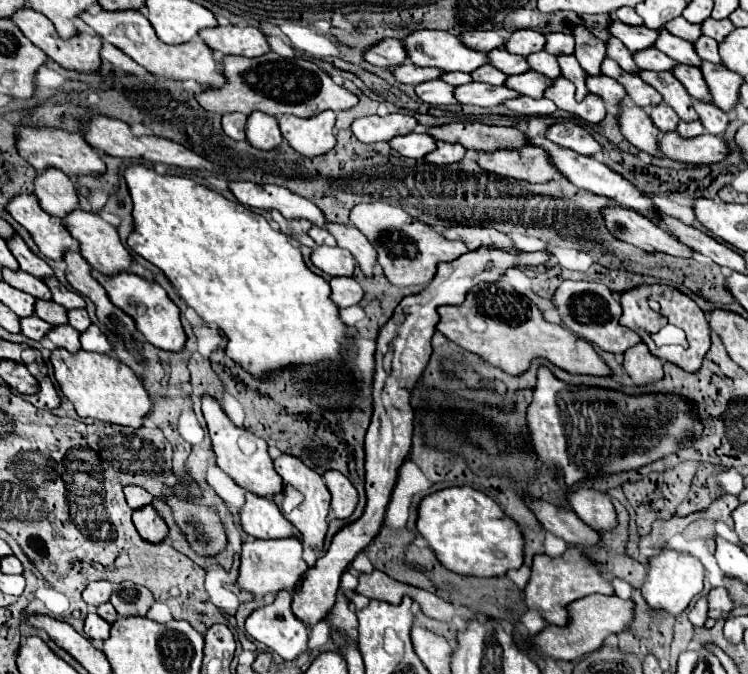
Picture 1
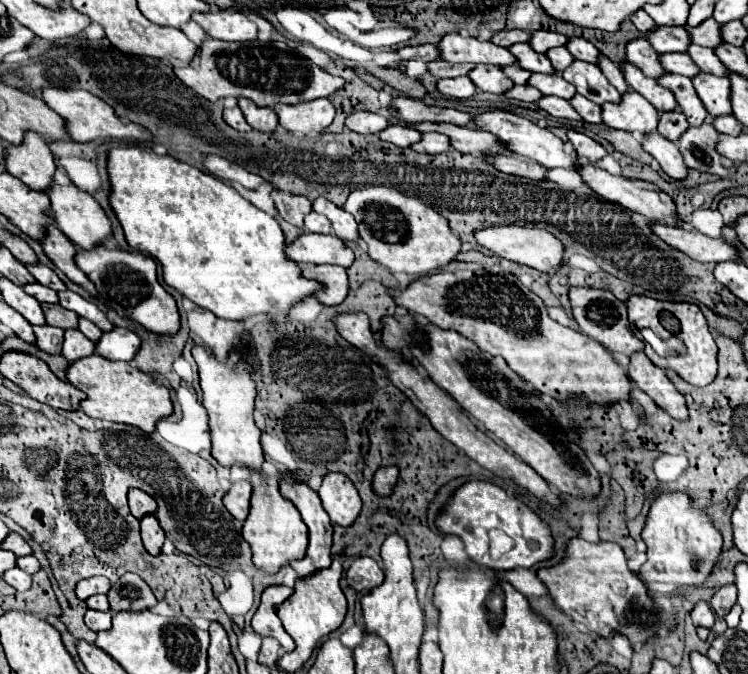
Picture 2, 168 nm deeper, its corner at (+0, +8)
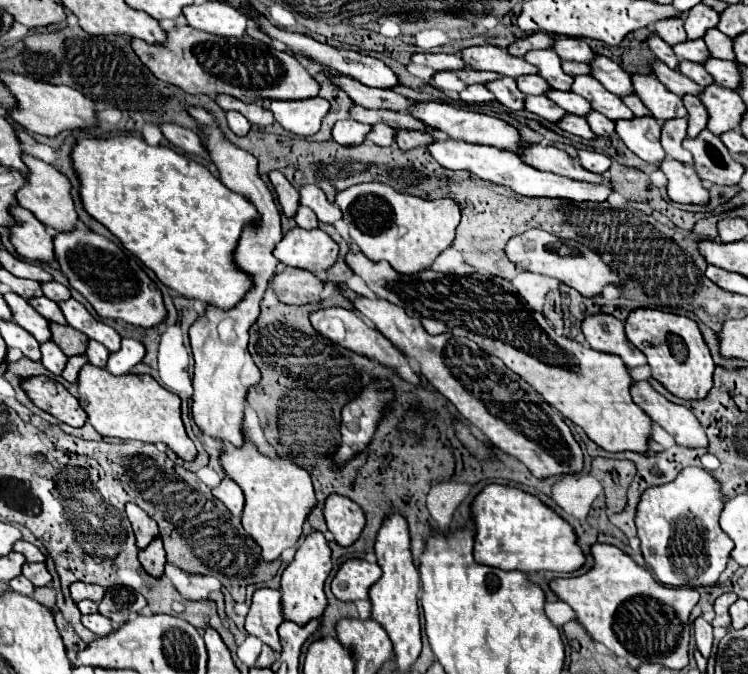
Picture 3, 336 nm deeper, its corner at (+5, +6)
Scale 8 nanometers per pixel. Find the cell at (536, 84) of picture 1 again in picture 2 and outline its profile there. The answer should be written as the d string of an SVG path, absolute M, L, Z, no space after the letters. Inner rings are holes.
M531 74L527 84L535 86L541 94L553 94L565 100L569 100L571 94L575 94L575 88L567 84L567 80L563 80L561 74Z

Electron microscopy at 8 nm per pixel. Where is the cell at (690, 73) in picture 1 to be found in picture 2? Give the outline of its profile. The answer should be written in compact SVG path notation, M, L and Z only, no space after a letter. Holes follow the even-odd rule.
M701 72L693 78L693 86L695 86L697 96L701 98L703 106L711 114L711 118L717 118L719 114L731 112L731 102L729 102L731 84L727 82L727 78Z

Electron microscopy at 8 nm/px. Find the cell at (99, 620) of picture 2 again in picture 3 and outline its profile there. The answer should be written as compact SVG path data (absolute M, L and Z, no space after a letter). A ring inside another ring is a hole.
M88 614L88 616L82 616L82 624L94 632L96 636L108 636L112 632L112 626L110 626L110 620L102 614Z

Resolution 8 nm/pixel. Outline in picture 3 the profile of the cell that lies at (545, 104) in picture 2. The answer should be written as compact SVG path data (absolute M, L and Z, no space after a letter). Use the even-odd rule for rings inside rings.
M566 114L564 118L562 118L562 124L558 124L562 130L566 130L566 132L570 132L570 134L576 134L576 136L580 136L580 138L584 138L584 140L594 140L594 138L598 138L592 130L590 130L590 126L588 126L588 122L582 118L582 116L574 116L574 114Z

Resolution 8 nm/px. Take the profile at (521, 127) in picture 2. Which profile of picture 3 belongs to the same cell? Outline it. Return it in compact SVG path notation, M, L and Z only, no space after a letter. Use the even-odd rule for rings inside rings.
M416 102L414 106L408 108L408 114L412 114L414 118L418 118L420 122L424 122L430 128L446 132L450 138L460 138L460 140L466 140L466 142L494 146L494 148L510 150L510 152L518 152L524 146L518 130L512 128L510 124L506 124L504 120L494 118L494 116L462 110L462 108L456 108L456 106L450 106L450 104L442 104L442 102Z

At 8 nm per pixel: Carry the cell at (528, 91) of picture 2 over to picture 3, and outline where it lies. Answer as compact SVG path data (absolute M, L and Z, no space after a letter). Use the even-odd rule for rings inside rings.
M526 96L526 110L532 114L538 114L540 118L544 118L552 124L558 124L562 120L562 116L566 116L566 110L558 108L558 104L554 104L546 96Z

